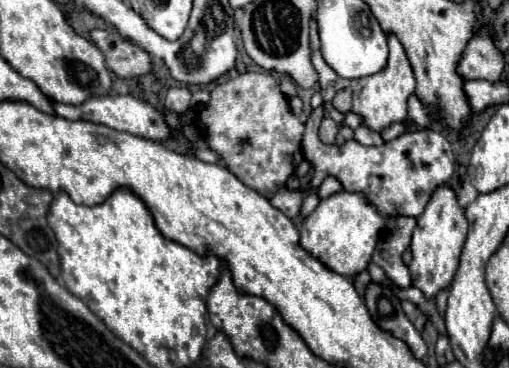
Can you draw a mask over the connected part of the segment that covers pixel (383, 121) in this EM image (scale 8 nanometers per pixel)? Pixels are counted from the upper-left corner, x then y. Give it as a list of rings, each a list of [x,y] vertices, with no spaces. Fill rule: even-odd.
[[[388,35],[388,47],[390,47],[390,57],[388,57],[388,67],[384,71],[376,73],[376,75],[362,77],[362,79],[354,79],[350,83],[354,89],[352,111],[356,115],[360,115],[362,123],[372,131],[382,131],[396,121],[404,123],[408,119],[408,99],[416,87],[412,65],[408,61],[400,41],[394,35]]]

